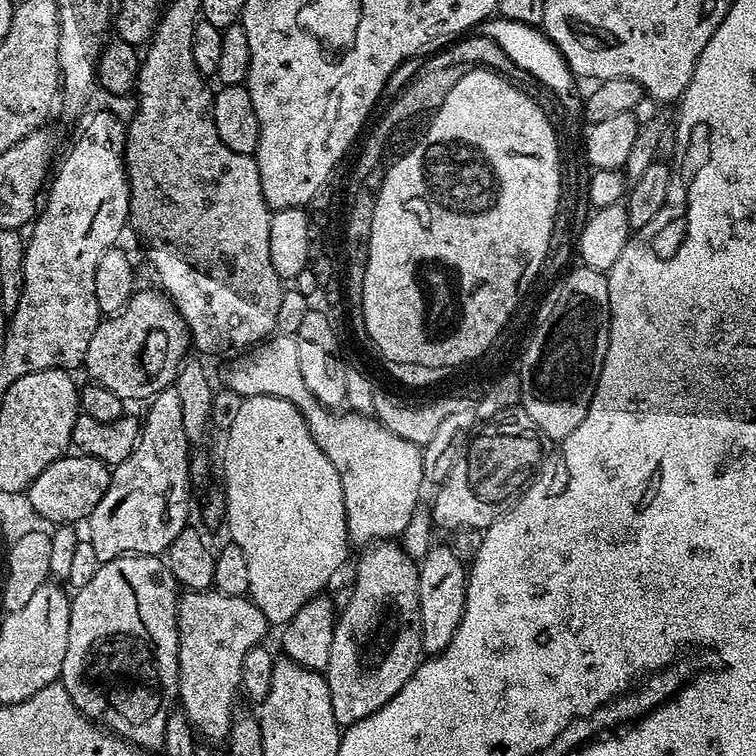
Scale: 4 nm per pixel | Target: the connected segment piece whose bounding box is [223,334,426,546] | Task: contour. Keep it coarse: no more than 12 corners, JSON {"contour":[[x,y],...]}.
{"contour":[[295,335],[228,362],[242,398],[300,411],[342,478],[348,538],[406,530],[426,484],[421,445],[306,388]]}

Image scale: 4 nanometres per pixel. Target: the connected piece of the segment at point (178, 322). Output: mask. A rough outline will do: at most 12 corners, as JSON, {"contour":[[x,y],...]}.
{"contour":[[163,291],[101,319],[82,368],[125,402],[175,385],[188,324]]}

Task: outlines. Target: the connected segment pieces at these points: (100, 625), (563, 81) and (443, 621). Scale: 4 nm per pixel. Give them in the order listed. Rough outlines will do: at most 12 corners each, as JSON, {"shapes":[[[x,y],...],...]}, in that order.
{"shapes":[[[101,564],[70,600],[59,683],[87,720],[163,749],[177,582]],[[496,14],[478,25],[566,111],[581,111],[566,58],[539,27]],[[450,546],[418,564],[420,647],[441,652],[466,606],[468,574]]]}

